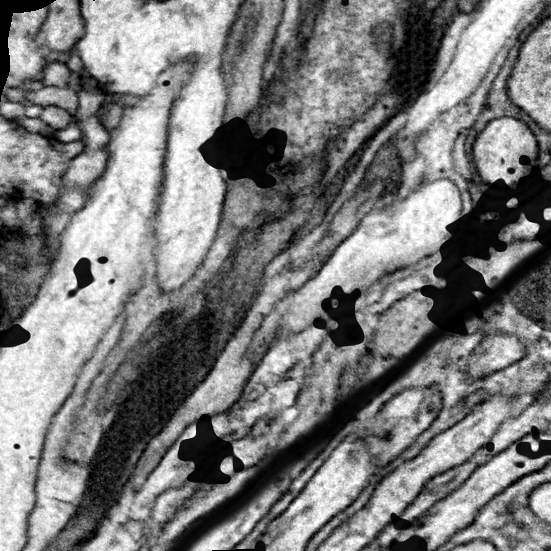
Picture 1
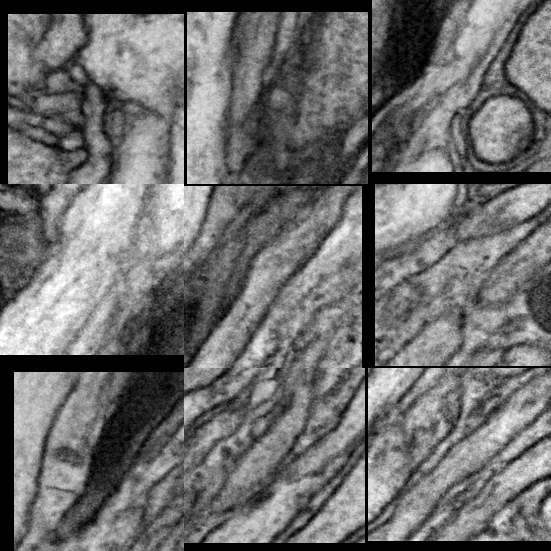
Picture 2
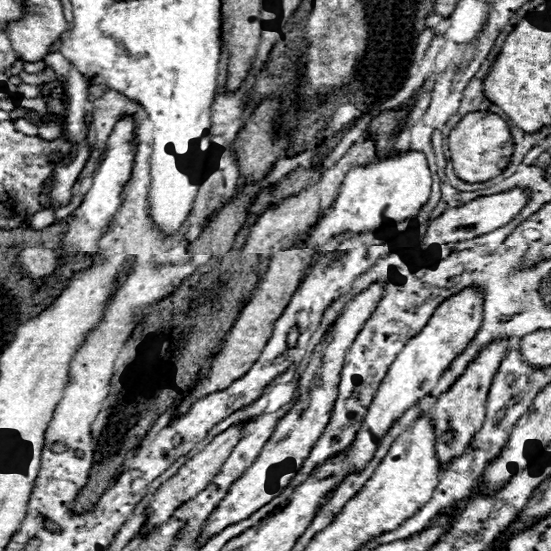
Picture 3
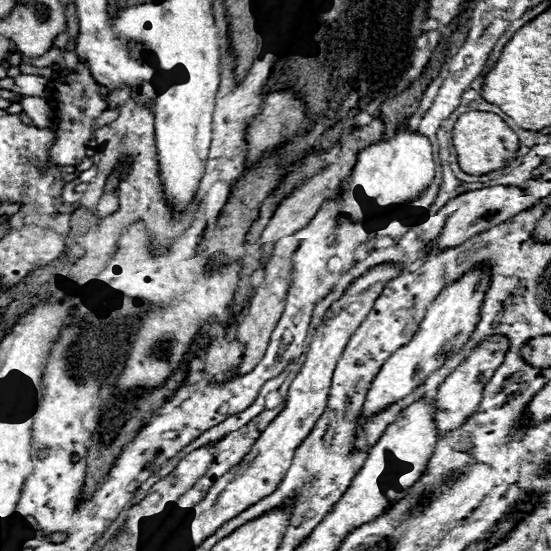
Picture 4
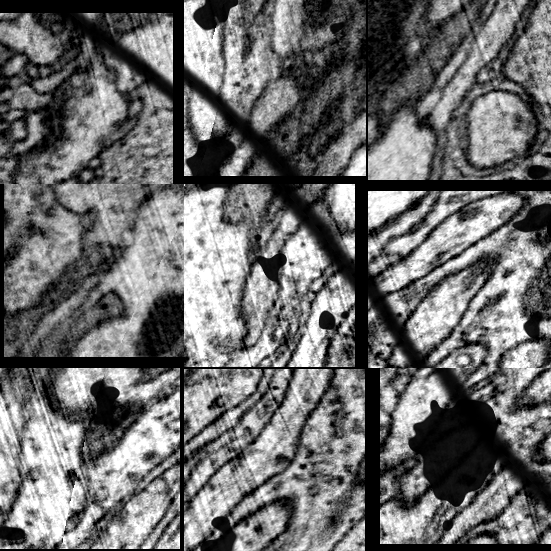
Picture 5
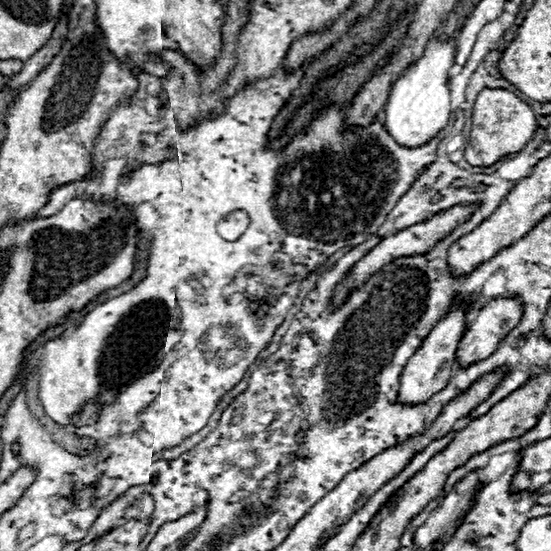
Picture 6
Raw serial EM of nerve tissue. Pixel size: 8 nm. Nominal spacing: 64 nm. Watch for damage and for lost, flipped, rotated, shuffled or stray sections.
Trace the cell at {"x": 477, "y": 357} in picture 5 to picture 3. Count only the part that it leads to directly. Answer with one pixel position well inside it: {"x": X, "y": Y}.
{"x": 460, "y": 413}

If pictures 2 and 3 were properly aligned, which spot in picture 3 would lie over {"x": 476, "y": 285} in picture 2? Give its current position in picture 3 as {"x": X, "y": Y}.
{"x": 485, "y": 279}

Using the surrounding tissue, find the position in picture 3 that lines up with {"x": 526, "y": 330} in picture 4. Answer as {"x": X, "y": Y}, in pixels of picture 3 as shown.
{"x": 533, "y": 323}

